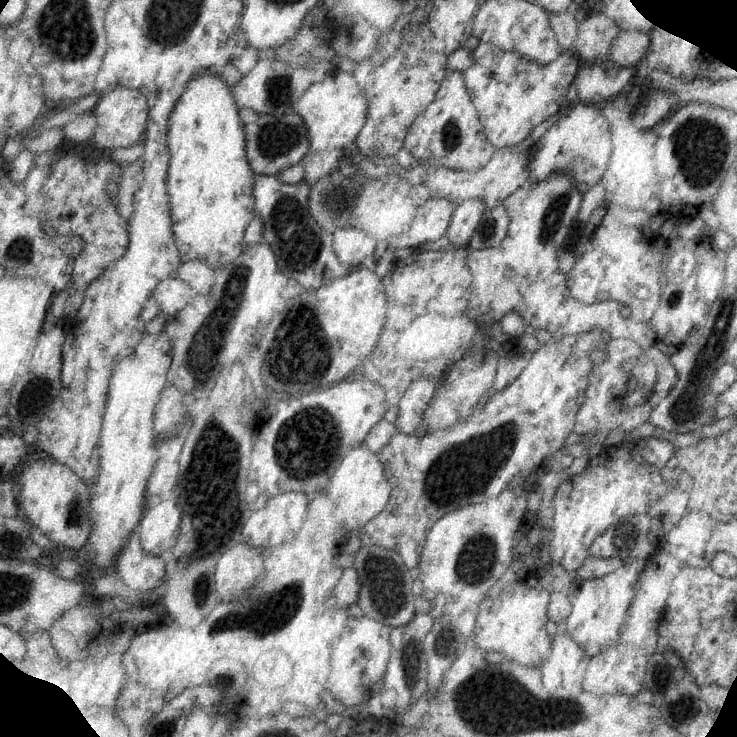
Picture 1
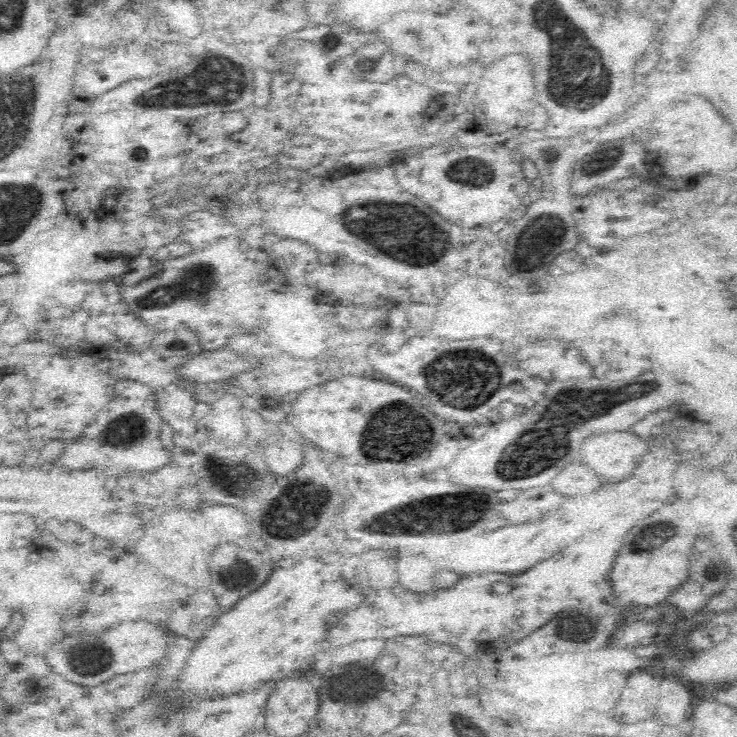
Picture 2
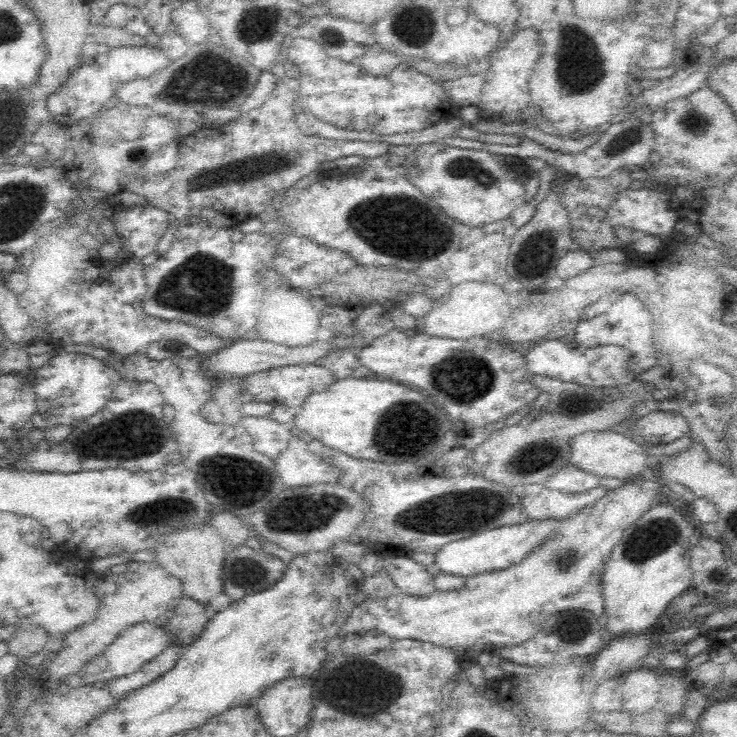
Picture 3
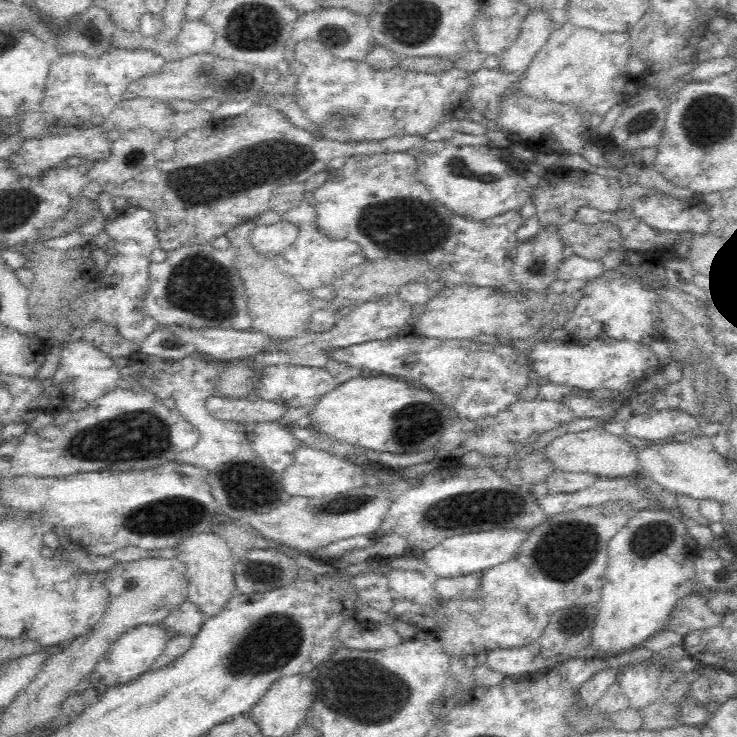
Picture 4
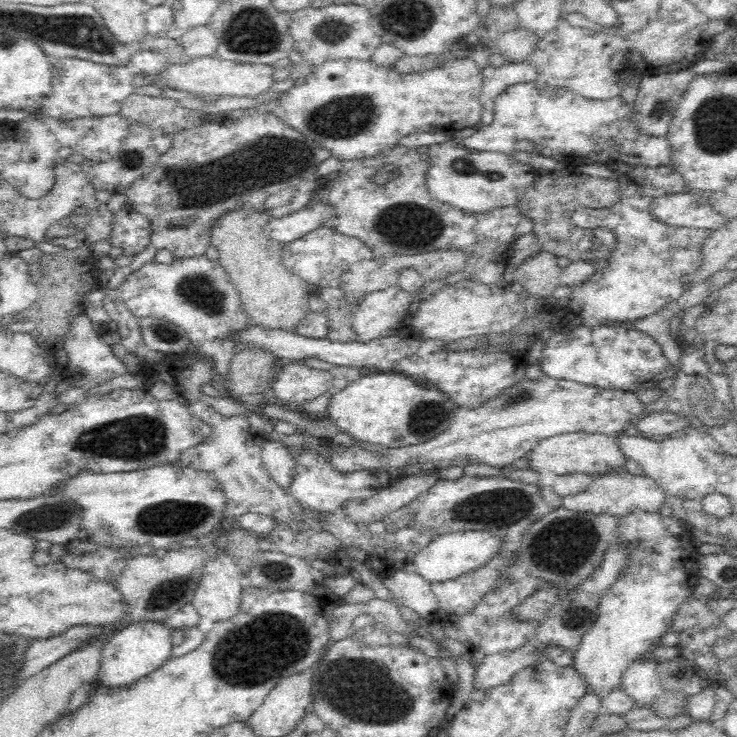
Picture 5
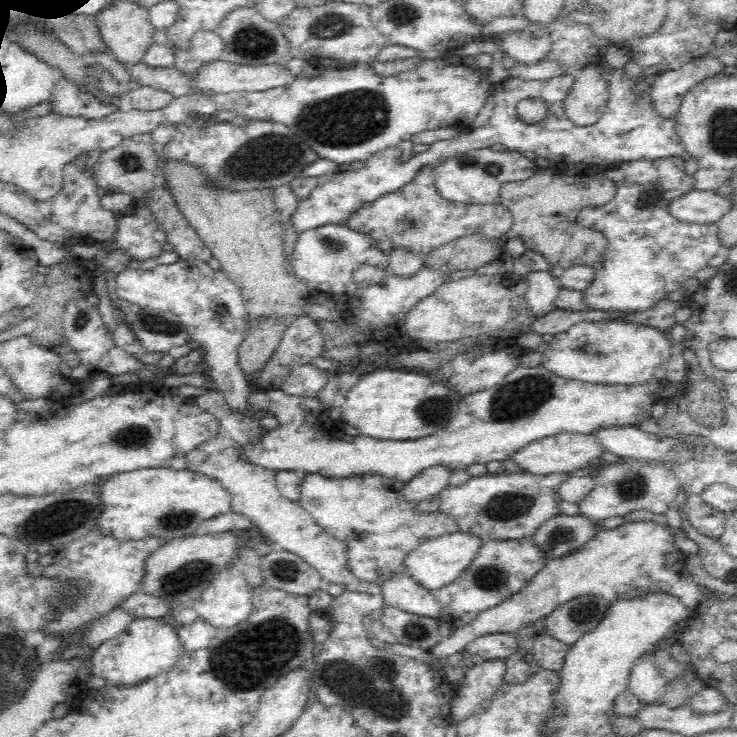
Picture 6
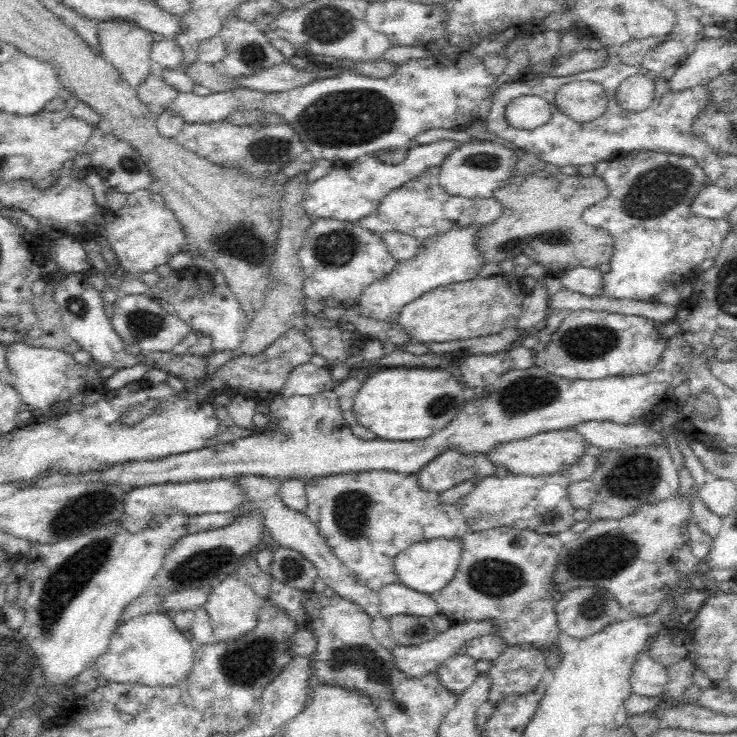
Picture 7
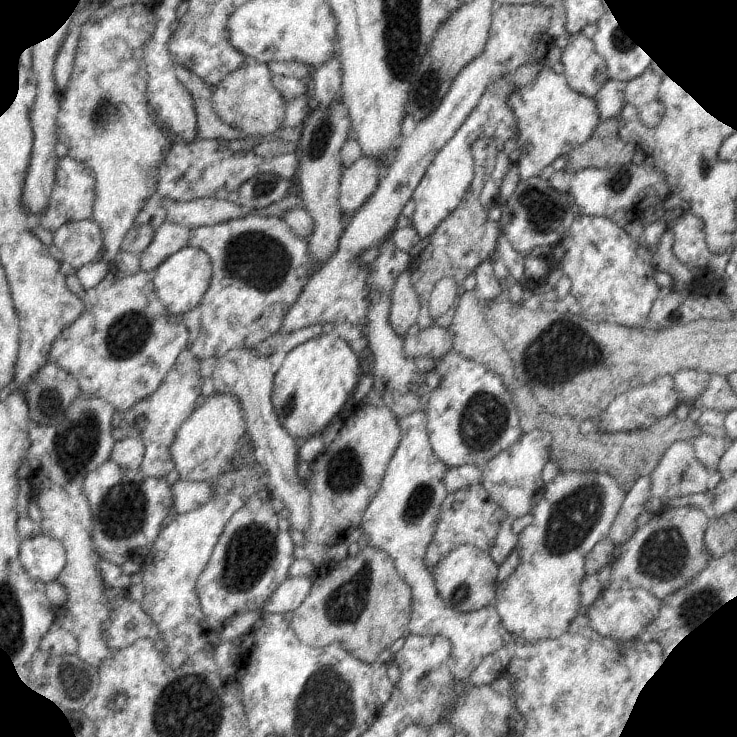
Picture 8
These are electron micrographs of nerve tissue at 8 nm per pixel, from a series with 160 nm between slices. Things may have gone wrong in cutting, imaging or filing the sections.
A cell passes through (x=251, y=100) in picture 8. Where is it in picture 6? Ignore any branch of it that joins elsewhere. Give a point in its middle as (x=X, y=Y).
(x=226, y=602)

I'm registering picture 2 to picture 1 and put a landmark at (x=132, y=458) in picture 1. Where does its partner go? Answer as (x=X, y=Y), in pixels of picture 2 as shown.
(x=574, y=516)

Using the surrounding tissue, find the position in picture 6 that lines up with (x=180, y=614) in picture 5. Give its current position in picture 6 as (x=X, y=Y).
(x=180, y=614)

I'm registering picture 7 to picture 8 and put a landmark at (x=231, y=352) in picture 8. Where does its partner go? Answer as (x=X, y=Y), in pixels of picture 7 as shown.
(x=443, y=485)

